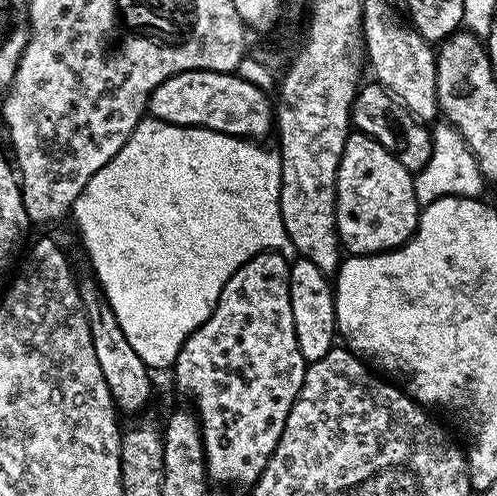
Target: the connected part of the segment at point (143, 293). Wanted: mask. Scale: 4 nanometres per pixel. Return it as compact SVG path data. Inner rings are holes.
M144 119L131 132L125 147L121 147L121 151L117 151L117 155L113 155L113 159L109 159L109 163L105 163L105 167L101 167L101 171L97 171L97 175L93 175L89 183L85 183L85 191L81 191L81 195L75 201L73 218L75 217L75 225L79 228L79 237L83 240L83 249L91 260L90 272L103 288L103 296L107 298L109 307L113 307L113 315L117 315L117 323L121 323L125 339L129 339L133 351L141 355L141 359L152 371L170 370L174 366L185 339L189 339L189 335L193 335L193 331L197 331L197 327L201 327L201 323L209 319L209 315L215 310L215 304L219 302L225 283L245 262L256 257L258 253L268 251L280 253L288 259L296 256L293 243L285 231L285 223L281 223L279 155L274 148L262 149L259 145L262 144L245 137L230 137L212 129L190 129L184 125L170 125L164 121Z

